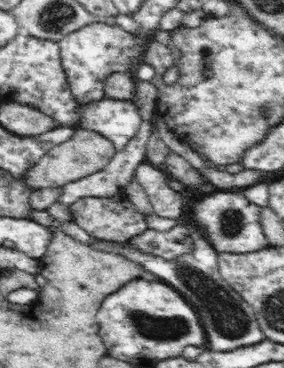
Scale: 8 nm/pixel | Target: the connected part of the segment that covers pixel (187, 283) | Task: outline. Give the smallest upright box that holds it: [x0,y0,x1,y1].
[87,235,266,352]

